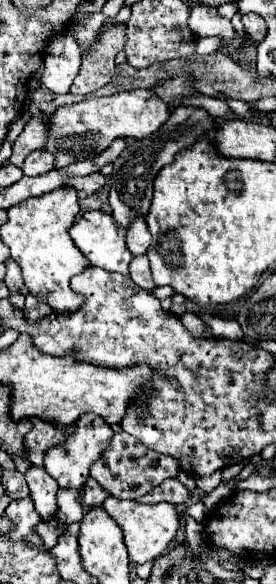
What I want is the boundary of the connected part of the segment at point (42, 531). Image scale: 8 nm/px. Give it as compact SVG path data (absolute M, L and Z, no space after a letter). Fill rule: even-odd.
M51 521L51 523L39 523L37 525L37 533L43 537L43 543L45 543L45 549L51 549L55 547L57 539L65 533L65 525L59 523L59 521Z

